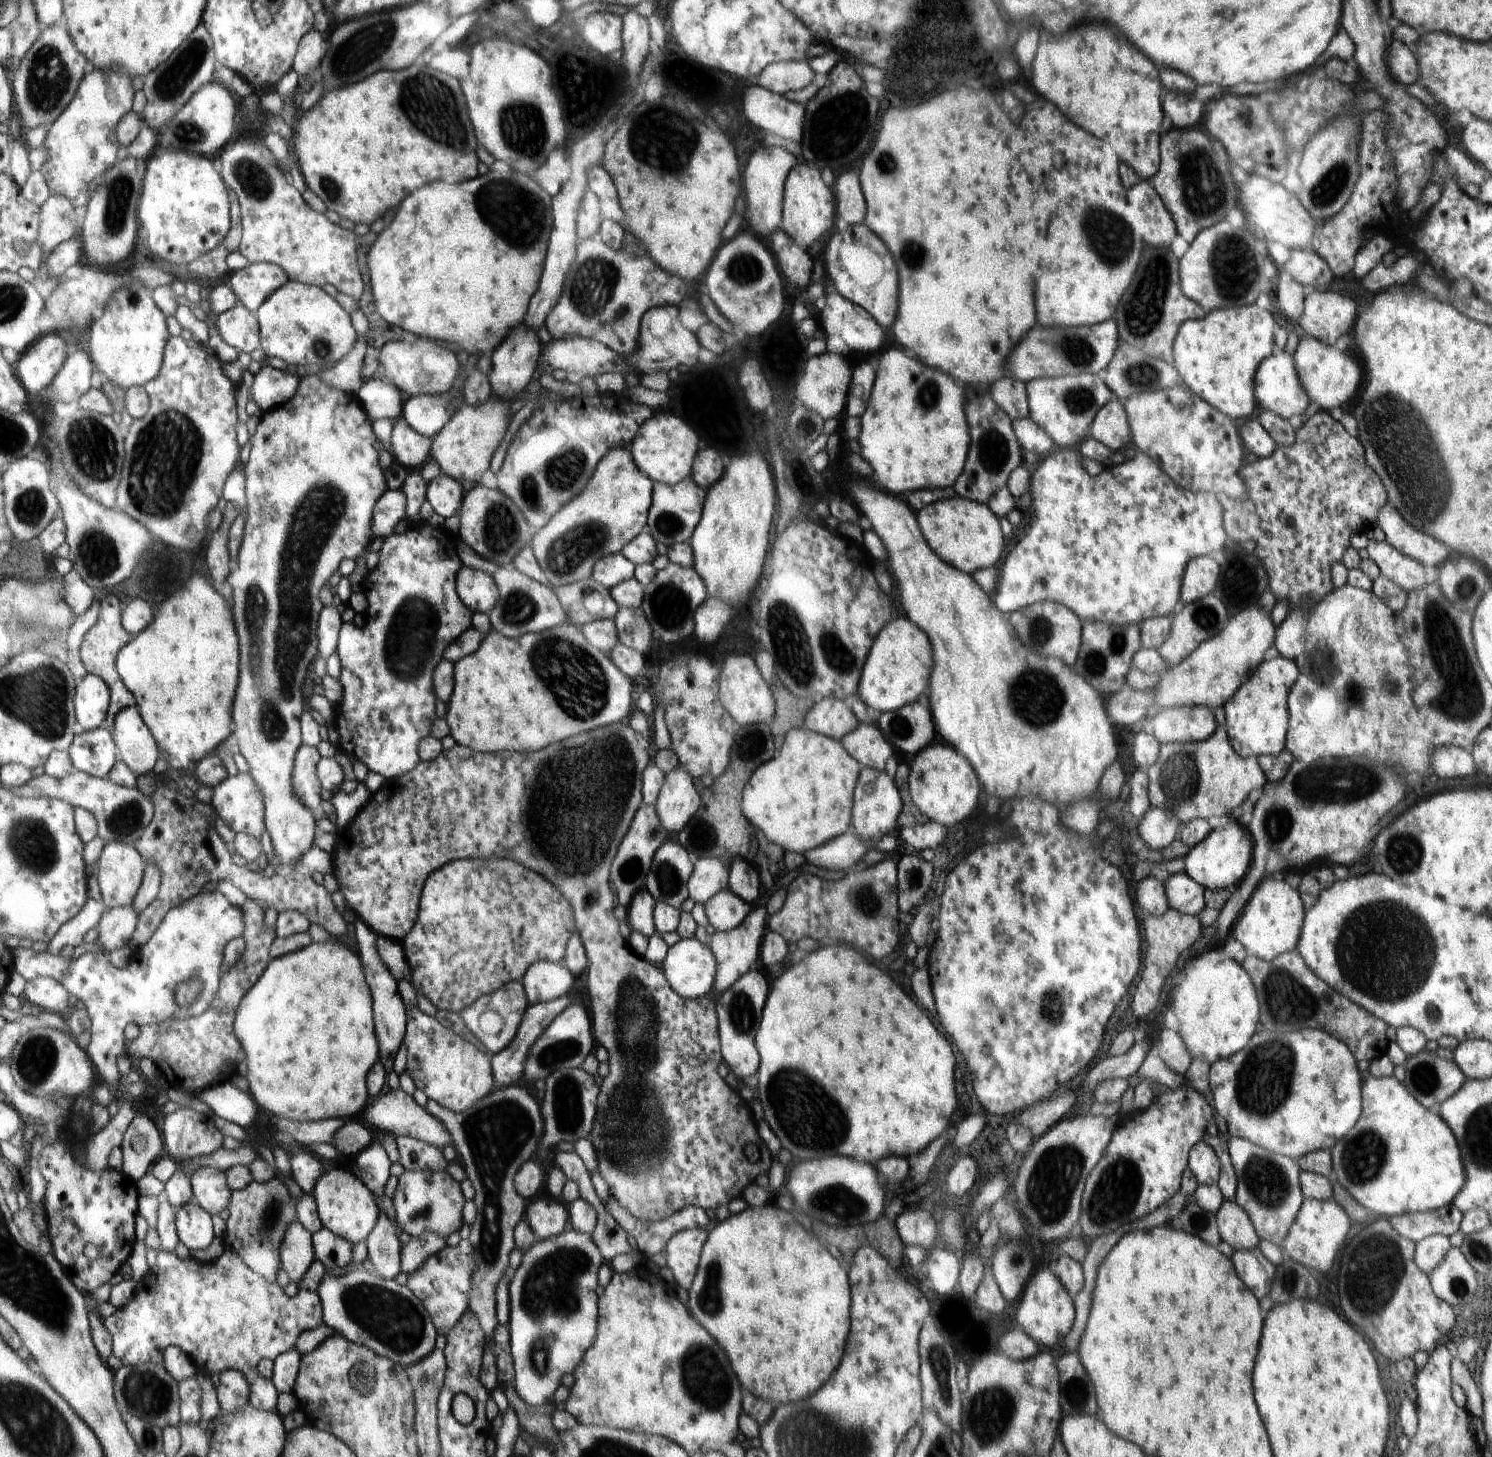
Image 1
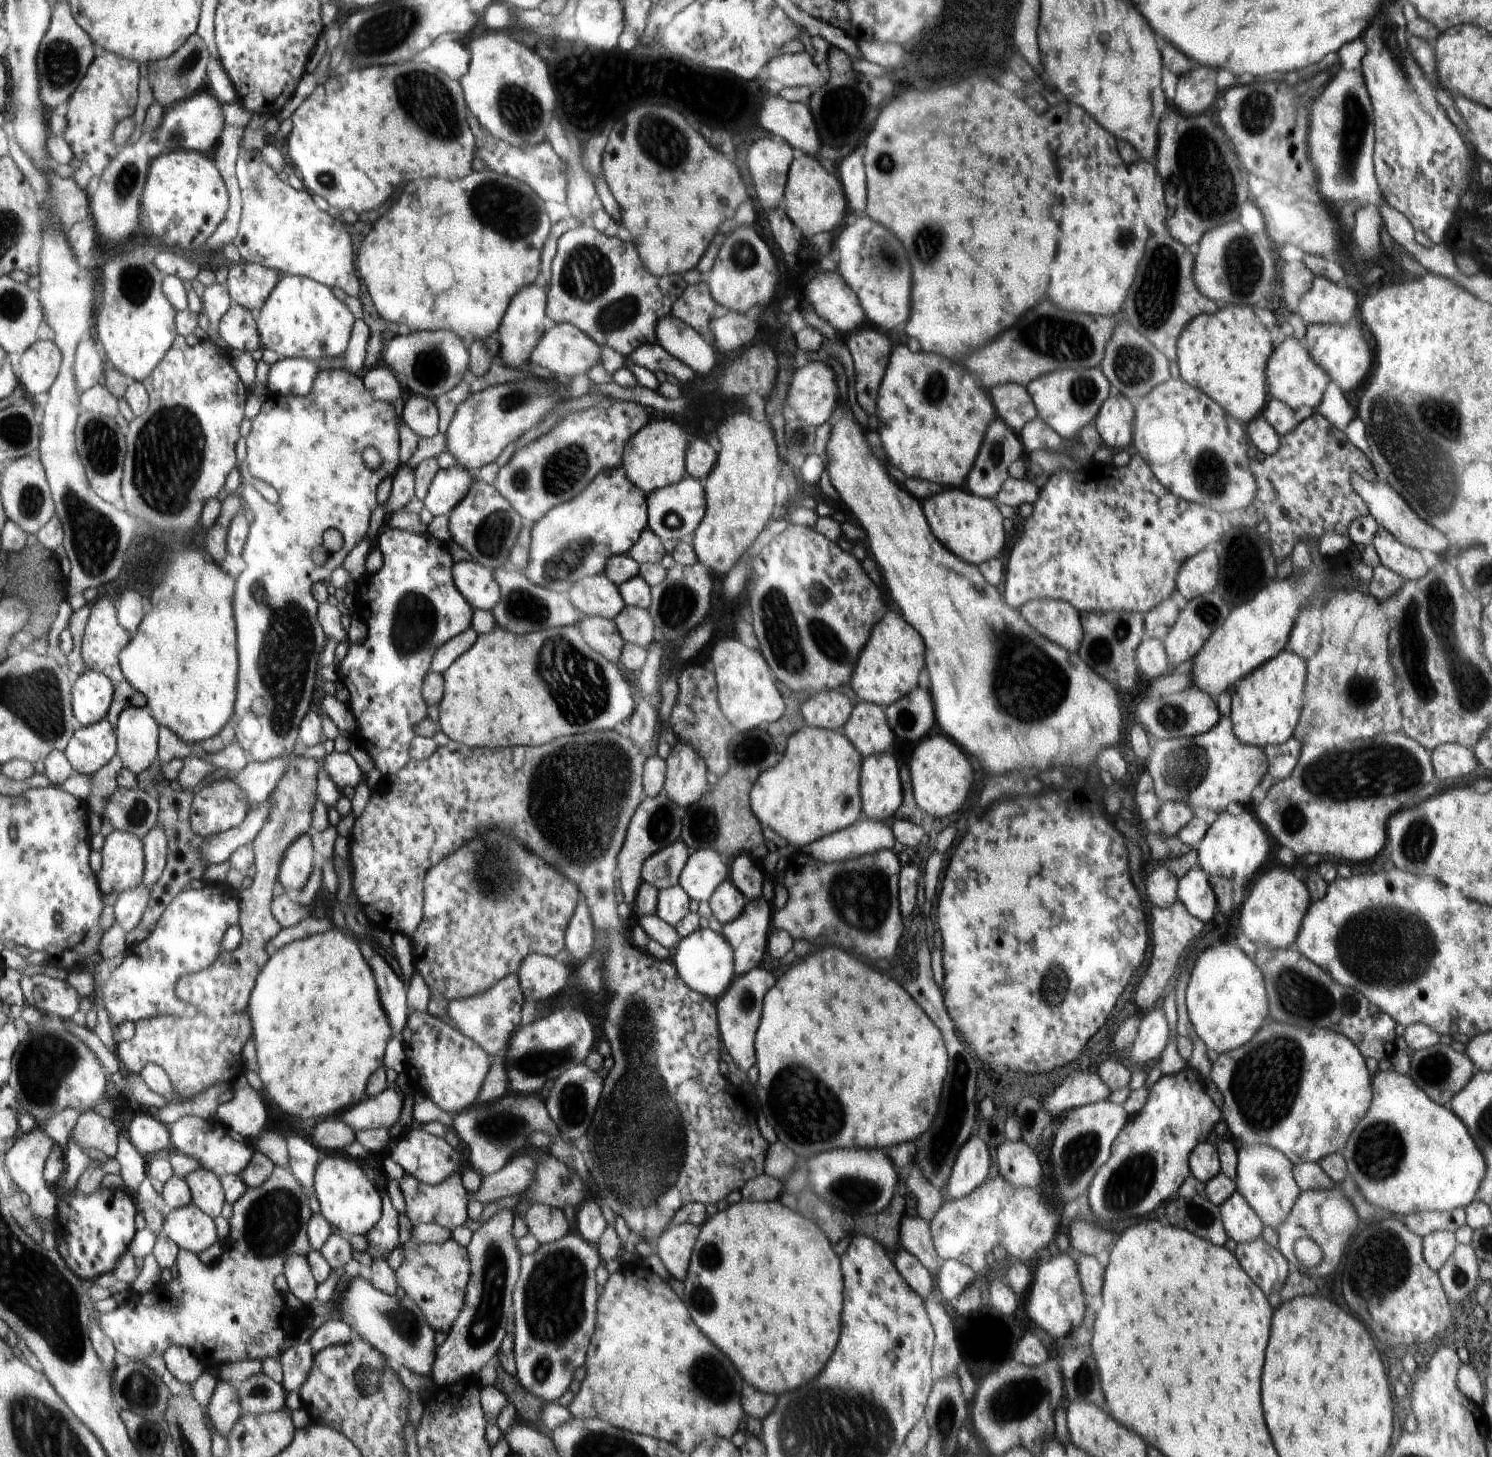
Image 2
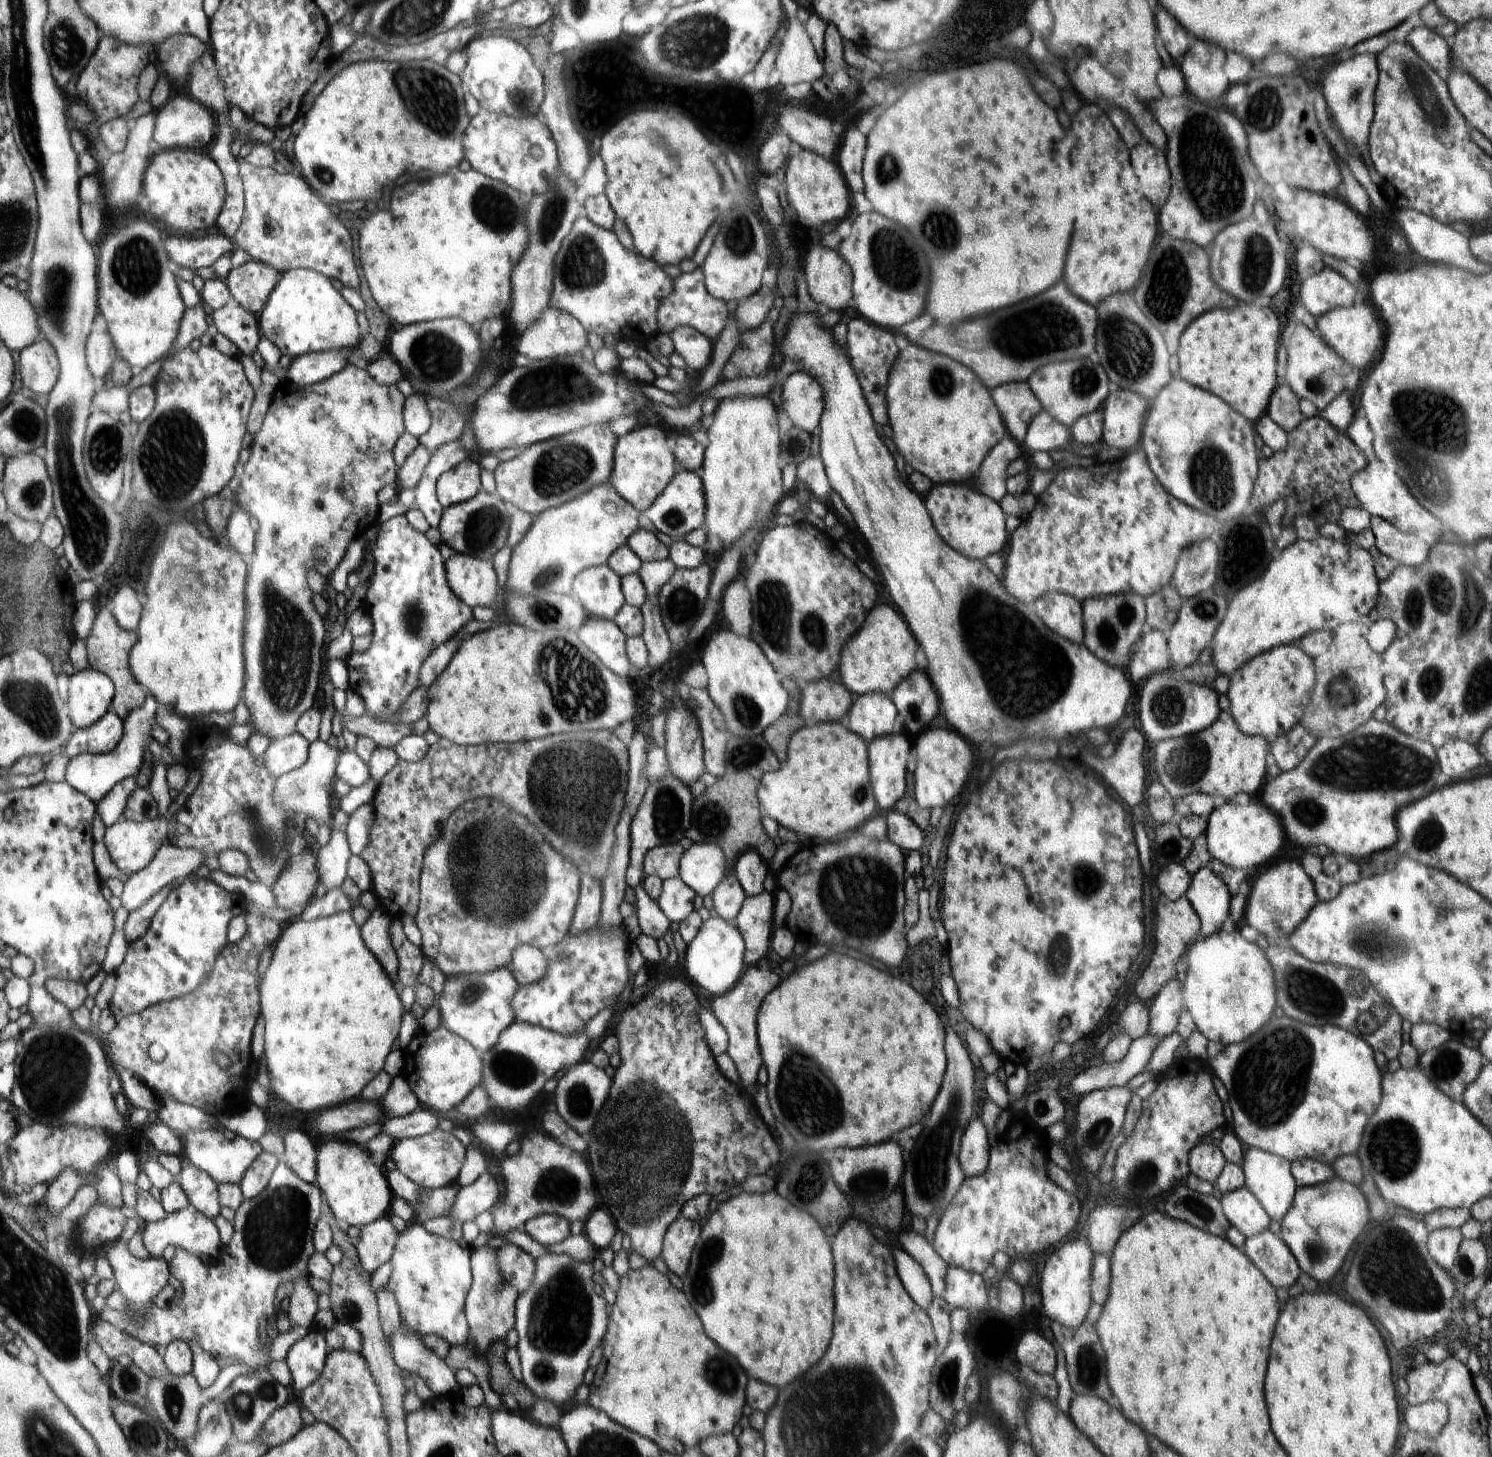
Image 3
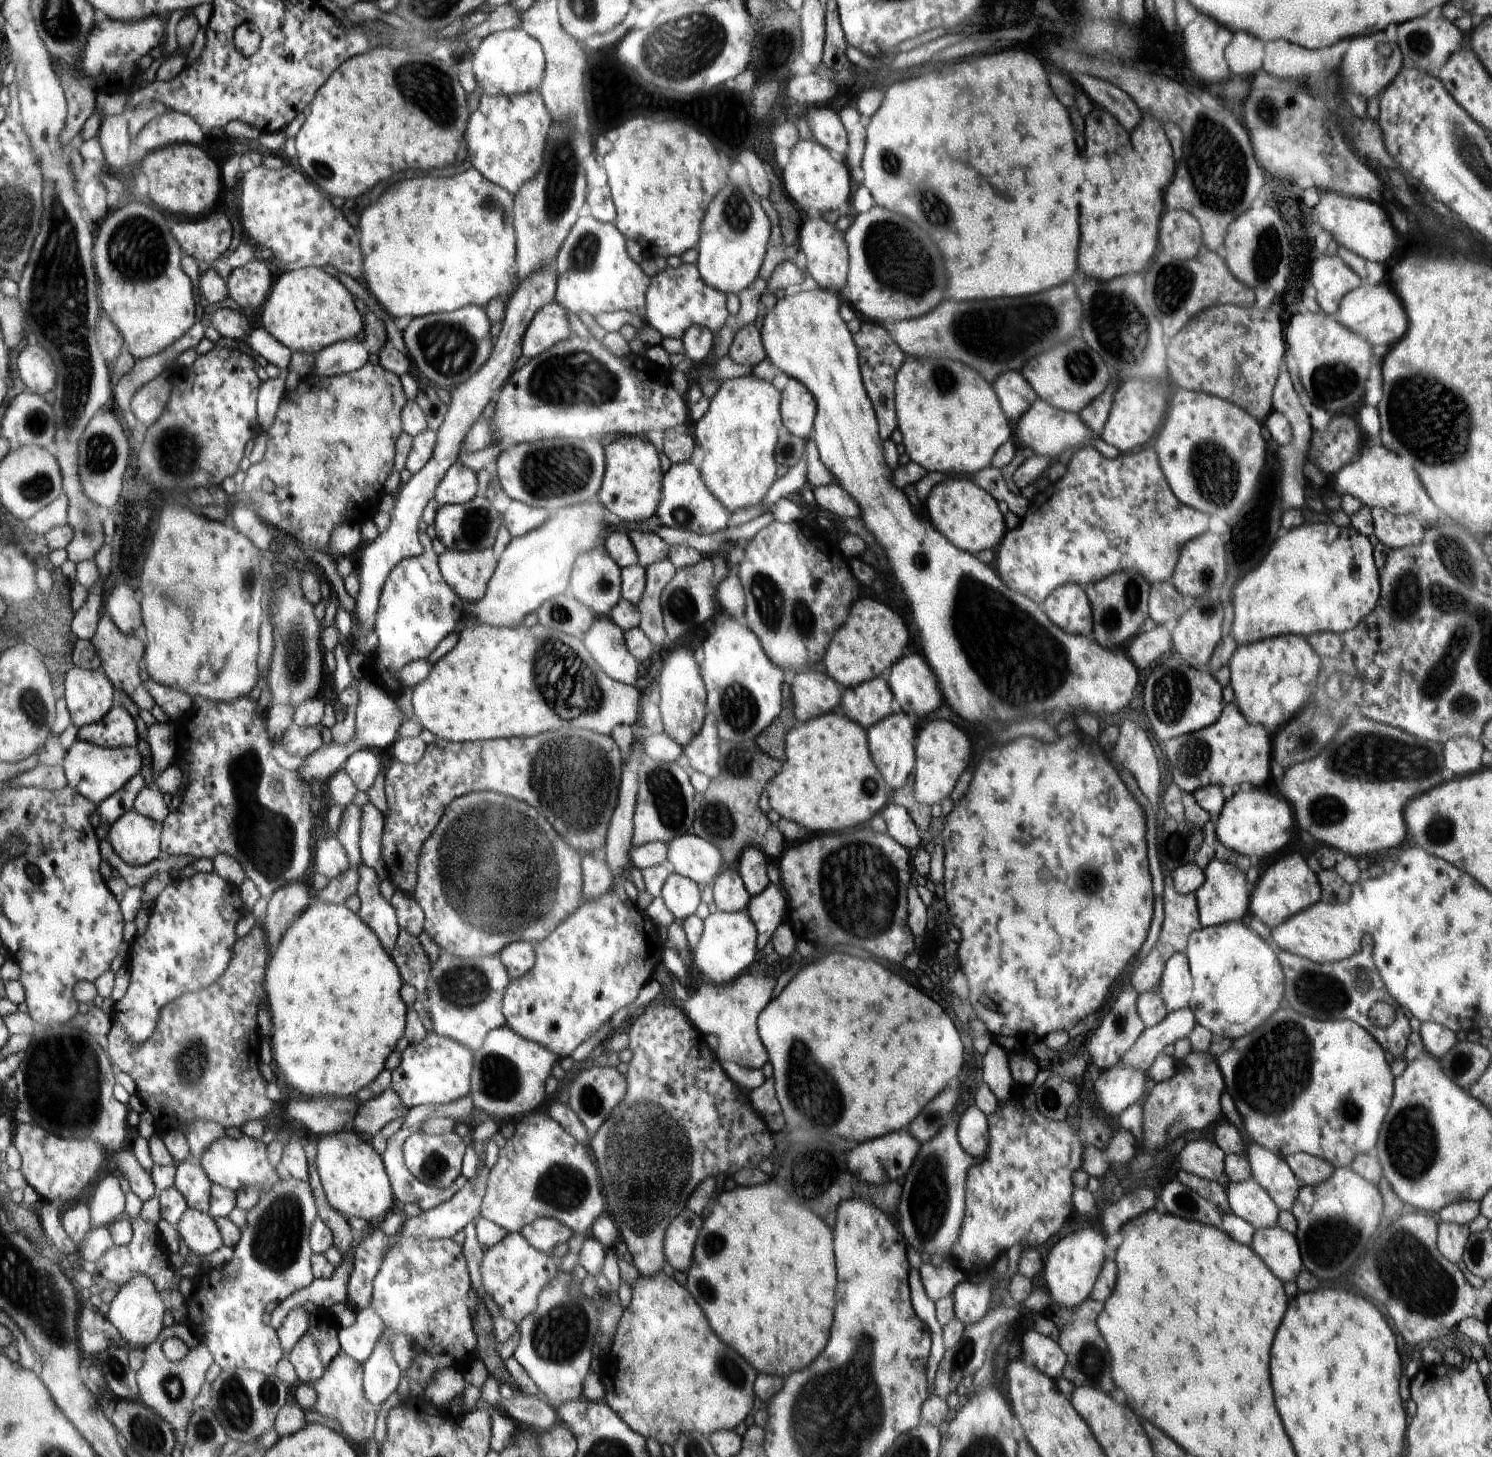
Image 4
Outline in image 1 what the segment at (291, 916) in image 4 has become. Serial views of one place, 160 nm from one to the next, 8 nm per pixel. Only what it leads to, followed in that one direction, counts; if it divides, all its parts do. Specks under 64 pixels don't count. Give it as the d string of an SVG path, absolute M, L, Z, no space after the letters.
M316 375L301 378L296 394L288 402L274 408L274 410L260 414L256 430L249 438L251 446L250 458L243 465L247 500L246 506L242 509L245 517L243 539L239 548L237 568L236 570L230 570L226 580L227 586L232 586L232 590L234 590L232 612L236 612L234 620L236 620L236 628L240 628L240 696L236 698L234 708L235 738L238 739L240 753L246 759L248 766L250 766L249 773L263 796L263 803L266 808L266 830L271 836L273 852L277 857L276 862L286 866L295 865L298 859L310 850L310 847L314 844L314 837L318 832L315 825L314 811L308 808L295 792L293 772L295 756L298 754L300 744L302 744L300 742L300 714L304 712L304 702L302 702L302 690L300 688L302 688L302 680L304 680L304 674L306 674L310 662L319 653L316 652L316 644L319 644L319 638L316 638L316 620L319 620L318 614L324 607L319 592L324 585L330 582L331 576L338 570L338 564L344 558L356 560L364 552L364 548L368 546L370 536L372 536L374 530L370 528L370 524L372 524L372 508L387 492L384 472L380 470L380 462L378 462L378 446L381 444L378 444L378 439L372 426L370 426L370 422L368 422L368 417L370 417L370 414L360 408L358 396L339 391L337 388L322 382Z

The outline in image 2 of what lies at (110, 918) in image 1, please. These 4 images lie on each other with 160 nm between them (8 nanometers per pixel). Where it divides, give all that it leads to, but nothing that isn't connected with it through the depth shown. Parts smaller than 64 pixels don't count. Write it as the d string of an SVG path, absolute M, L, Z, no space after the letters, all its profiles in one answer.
M144 883L134 891L125 892L120 896L113 907L114 924L120 925L128 934L136 930L148 910L152 890L153 888L150 889Z

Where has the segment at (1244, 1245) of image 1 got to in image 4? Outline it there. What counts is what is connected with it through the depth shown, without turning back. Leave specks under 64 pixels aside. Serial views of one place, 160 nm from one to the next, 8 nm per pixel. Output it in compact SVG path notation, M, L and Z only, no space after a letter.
M1252 1176L1242 1182L1231 1182L1225 1193L1231 1213L1246 1220L1255 1230L1277 1225L1278 1207Z

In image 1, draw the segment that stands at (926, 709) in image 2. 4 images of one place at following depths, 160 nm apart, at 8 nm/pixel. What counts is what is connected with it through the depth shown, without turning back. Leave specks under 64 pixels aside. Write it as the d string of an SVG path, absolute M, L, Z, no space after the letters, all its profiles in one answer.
M910 703L896 711L881 713L876 726L902 754L916 755L930 746L934 738L934 724L930 712L922 703Z

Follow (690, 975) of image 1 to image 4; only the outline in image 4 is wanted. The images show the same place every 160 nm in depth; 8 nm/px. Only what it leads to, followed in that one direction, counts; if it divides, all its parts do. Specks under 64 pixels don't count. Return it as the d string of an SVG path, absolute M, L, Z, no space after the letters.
M746 909L735 913L724 911L710 913L703 920L702 930L697 947L691 952L691 963L695 964L704 976L708 976L712 983L715 985L731 983L752 964L754 955L758 951L756 948L758 933Z

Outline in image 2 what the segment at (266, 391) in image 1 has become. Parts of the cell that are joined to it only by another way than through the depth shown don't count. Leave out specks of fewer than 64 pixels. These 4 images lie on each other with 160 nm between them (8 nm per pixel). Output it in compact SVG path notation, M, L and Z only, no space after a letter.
M281 358L270 367L267 390L282 396L308 396L319 370L317 362L308 359Z

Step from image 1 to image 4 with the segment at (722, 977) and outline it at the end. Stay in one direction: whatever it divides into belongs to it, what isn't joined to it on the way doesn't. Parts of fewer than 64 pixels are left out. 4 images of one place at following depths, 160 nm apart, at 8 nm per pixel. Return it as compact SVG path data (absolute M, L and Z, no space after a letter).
M770 883L760 894L751 897L751 902L746 908L758 933L756 939L758 951L768 944L770 936L775 934L774 930L778 930L778 924L782 922L786 902L784 902L784 896L778 887L780 886Z

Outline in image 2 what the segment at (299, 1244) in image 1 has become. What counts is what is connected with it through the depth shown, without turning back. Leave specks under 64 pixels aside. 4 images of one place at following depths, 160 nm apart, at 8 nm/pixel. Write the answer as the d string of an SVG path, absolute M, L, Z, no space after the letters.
M294 1255L288 1259L284 1267L284 1276L286 1276L289 1291L303 1302L304 1308L317 1298L317 1282L308 1264L307 1255Z

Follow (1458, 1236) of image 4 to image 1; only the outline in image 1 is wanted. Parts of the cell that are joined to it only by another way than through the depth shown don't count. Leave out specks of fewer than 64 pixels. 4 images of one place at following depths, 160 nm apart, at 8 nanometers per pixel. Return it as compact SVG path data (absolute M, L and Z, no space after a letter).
M1432 1234L1417 1243L1414 1261L1422 1272L1430 1275L1444 1261L1450 1248L1448 1236Z

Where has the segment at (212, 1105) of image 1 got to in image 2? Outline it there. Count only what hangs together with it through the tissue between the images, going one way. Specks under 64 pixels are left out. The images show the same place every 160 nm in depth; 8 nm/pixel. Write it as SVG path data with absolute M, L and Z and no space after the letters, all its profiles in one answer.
M242 1074L228 1089L232 1091L232 1099L217 1108L214 1119L246 1140L258 1139L266 1124L264 1103Z

